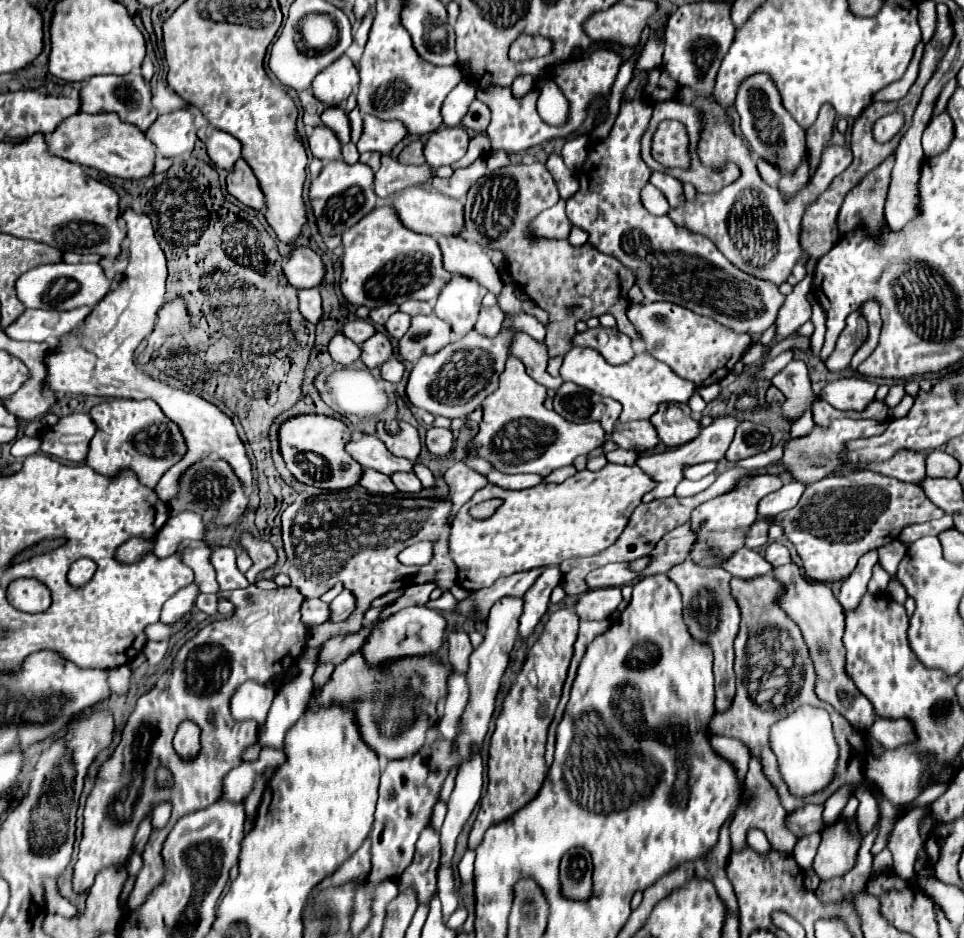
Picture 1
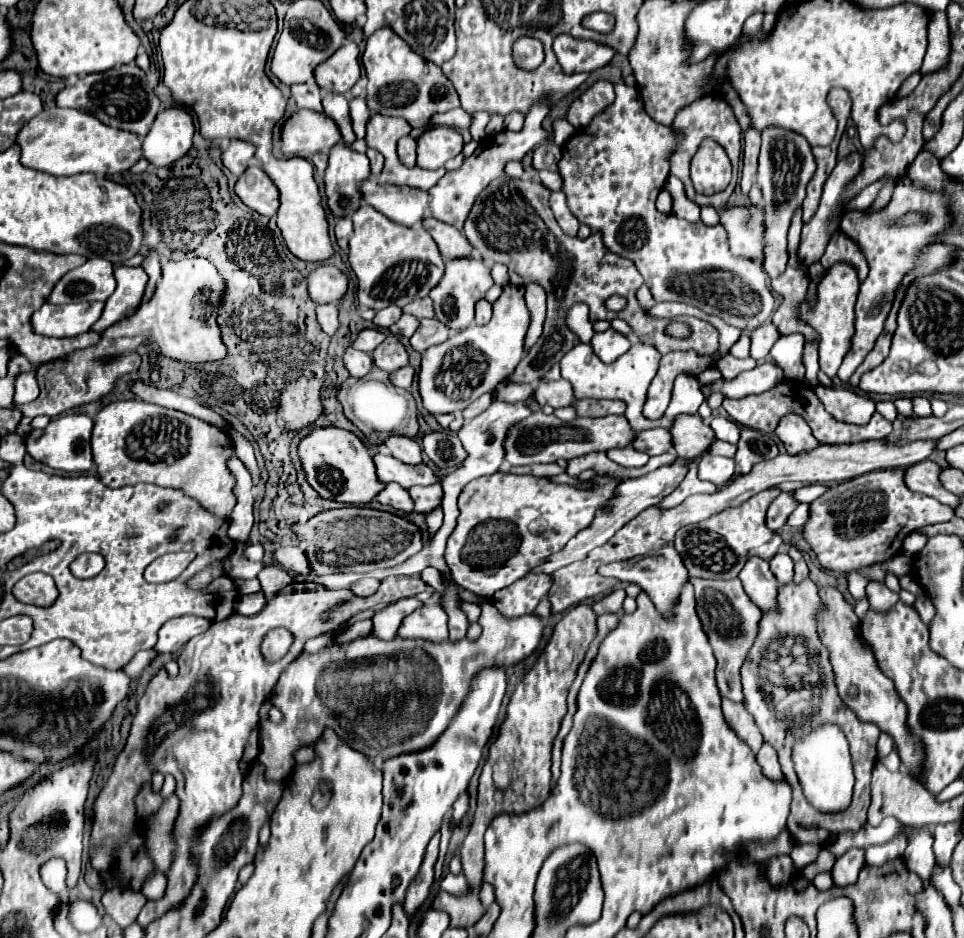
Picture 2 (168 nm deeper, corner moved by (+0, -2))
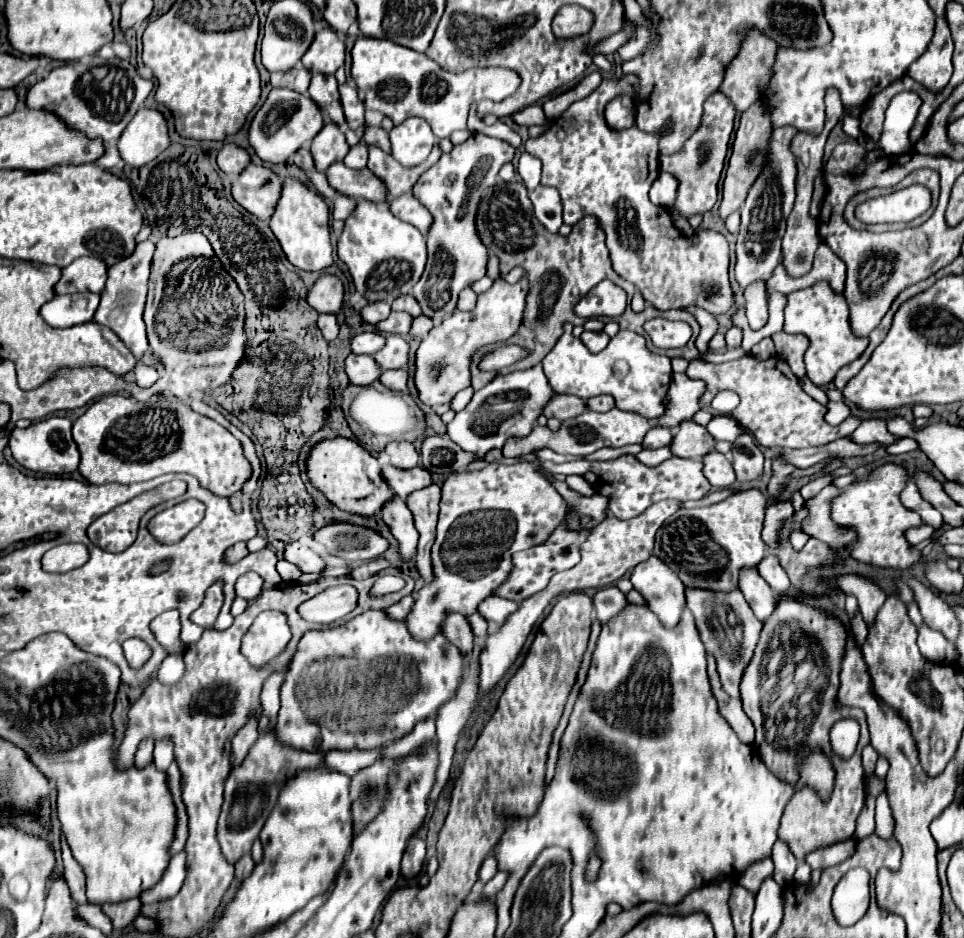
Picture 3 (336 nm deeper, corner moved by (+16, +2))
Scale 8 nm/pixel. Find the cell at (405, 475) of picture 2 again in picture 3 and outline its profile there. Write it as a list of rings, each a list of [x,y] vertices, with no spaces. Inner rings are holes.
[[[382,464],[382,476],[384,476],[386,484],[394,490],[394,494],[398,494],[402,500],[406,500],[406,496],[410,492],[420,490],[432,482],[430,472],[422,466],[414,466],[410,470],[400,470],[400,468],[394,468],[392,464]]]

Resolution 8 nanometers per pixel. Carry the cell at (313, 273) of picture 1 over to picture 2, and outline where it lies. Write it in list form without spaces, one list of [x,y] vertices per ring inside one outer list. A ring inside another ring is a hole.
[[[320,266],[308,276],[308,292],[314,304],[340,304],[348,292],[348,278],[334,266]]]

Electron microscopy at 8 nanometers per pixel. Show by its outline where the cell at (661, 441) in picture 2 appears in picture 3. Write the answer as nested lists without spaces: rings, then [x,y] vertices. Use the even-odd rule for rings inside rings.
[[[652,428],[646,432],[642,446],[644,448],[662,448],[672,442],[672,430],[670,428]]]

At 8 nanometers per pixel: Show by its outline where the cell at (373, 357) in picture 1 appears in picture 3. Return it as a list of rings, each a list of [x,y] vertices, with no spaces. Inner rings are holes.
[[[388,336],[384,348],[374,354],[374,360],[380,368],[402,368],[408,362],[408,344],[400,336]]]

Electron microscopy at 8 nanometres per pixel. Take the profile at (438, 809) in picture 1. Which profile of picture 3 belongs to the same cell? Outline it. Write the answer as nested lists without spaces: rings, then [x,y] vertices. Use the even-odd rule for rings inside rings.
[[[413,837],[406,846],[406,852],[404,852],[404,860],[402,860],[402,876],[406,880],[414,878],[420,874],[422,870],[422,864],[426,859],[426,842],[418,837]]]

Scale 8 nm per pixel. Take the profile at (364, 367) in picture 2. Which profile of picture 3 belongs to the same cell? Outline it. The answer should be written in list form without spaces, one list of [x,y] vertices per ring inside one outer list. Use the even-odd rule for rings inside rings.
[[[350,352],[344,360],[346,364],[346,374],[350,378],[352,384],[358,384],[358,386],[366,386],[366,384],[372,384],[374,380],[380,378],[382,370],[380,366],[374,362],[372,356],[368,354],[354,354]]]

